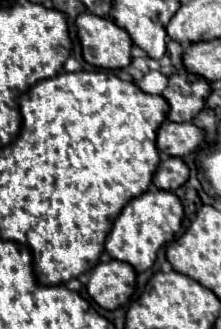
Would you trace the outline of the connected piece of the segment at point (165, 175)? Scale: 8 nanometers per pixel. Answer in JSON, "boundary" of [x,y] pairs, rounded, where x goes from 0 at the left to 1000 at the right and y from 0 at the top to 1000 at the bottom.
{"boundary":[[[769,474],[769,480],[742,480],[697,529],[697,559],[724,571],[724,578],[769,578],[787,584],[796,571],[814,571],[860,535],[860,511],[851,498],[824,486],[824,480],[796,480],[796,474]]]}

